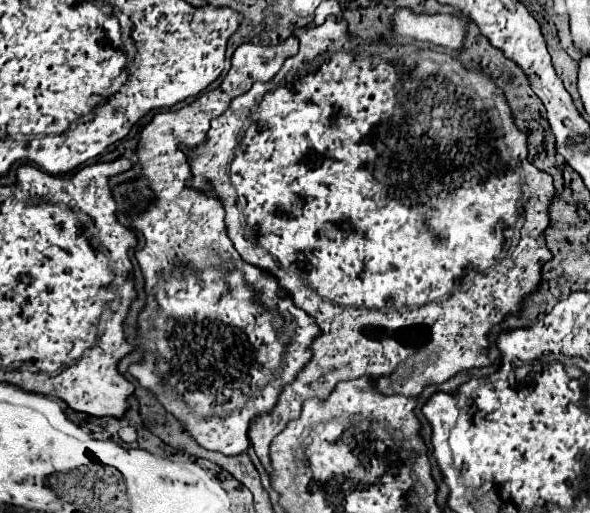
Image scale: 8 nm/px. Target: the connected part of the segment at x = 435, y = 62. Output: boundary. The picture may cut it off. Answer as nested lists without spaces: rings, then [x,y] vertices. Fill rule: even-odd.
[[[334,17],[326,19],[324,25],[296,29],[294,37],[300,43],[300,51],[296,53],[296,57],[290,57],[284,63],[284,67],[290,67],[290,71],[286,71],[286,75],[282,75],[282,79],[278,79],[278,83],[274,83],[274,87],[270,87],[270,91],[262,91],[262,95],[258,95],[258,99],[254,99],[256,105],[250,107],[250,113],[246,115],[246,123],[250,123],[250,125],[242,127],[242,111],[238,111],[238,107],[228,107],[220,117],[212,119],[210,129],[206,133],[206,139],[198,147],[190,147],[186,151],[186,157],[190,159],[188,161],[190,173],[192,173],[192,179],[186,183],[186,187],[206,191],[206,181],[210,181],[212,195],[218,197],[224,205],[228,235],[230,235],[236,251],[242,255],[242,259],[246,263],[252,263],[258,269],[274,275],[278,279],[280,291],[290,295],[290,299],[294,301],[294,305],[298,309],[306,311],[310,317],[314,317],[314,321],[320,329],[320,335],[310,343],[310,351],[312,351],[310,361],[296,375],[294,383],[288,383],[282,387],[278,403],[274,405],[274,409],[270,413],[258,413],[256,417],[252,417],[252,427],[250,427],[252,447],[254,447],[254,451],[256,451],[256,455],[258,455],[258,459],[266,471],[270,471],[270,455],[268,455],[270,441],[286,427],[288,421],[292,421],[300,415],[302,403],[306,399],[310,399],[310,397],[324,399],[326,395],[330,395],[332,387],[336,387],[336,383],[342,379],[352,379],[358,375],[378,375],[378,391],[382,391],[384,395],[390,395],[390,393],[418,395],[418,393],[422,393],[424,387],[440,385],[460,371],[492,365],[492,361],[488,359],[488,333],[490,333],[490,329],[494,325],[502,323],[508,313],[518,313],[524,297],[538,291],[540,281],[542,281],[542,273],[540,273],[542,265],[552,259],[552,253],[550,253],[546,239],[544,239],[544,231],[550,225],[550,203],[556,195],[554,185],[552,185],[552,177],[546,171],[536,169],[528,161],[522,163],[520,169],[528,169],[528,187],[530,187],[530,199],[526,201],[524,213],[522,213],[520,211],[522,183],[520,183],[520,177],[514,173],[514,167],[512,167],[512,151],[508,147],[508,133],[506,133],[510,121],[514,125],[514,119],[512,119],[512,111],[504,99],[504,93],[494,85],[494,81],[488,73],[468,71],[458,59],[454,59],[446,53],[436,53],[432,49],[420,49],[414,45],[398,45],[398,43],[390,43],[386,39],[380,39],[380,41],[354,39],[348,31],[348,21],[336,21]],[[338,43],[348,43],[348,47],[342,49],[342,45],[338,47]],[[234,193],[238,199],[238,207],[236,207]],[[460,283],[464,283],[462,291],[458,291]]]

